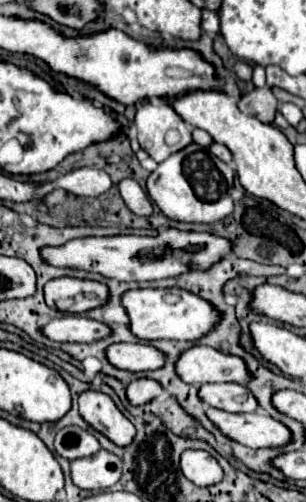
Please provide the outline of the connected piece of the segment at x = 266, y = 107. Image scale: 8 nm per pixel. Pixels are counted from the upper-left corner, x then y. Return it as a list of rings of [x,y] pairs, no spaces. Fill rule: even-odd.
[[[268,86],[264,88],[254,88],[252,92],[244,94],[240,100],[238,100],[238,110],[248,114],[248,116],[256,116],[260,122],[266,122],[266,124],[272,124],[274,120],[274,114],[276,114],[276,98],[274,94],[270,92]]]

